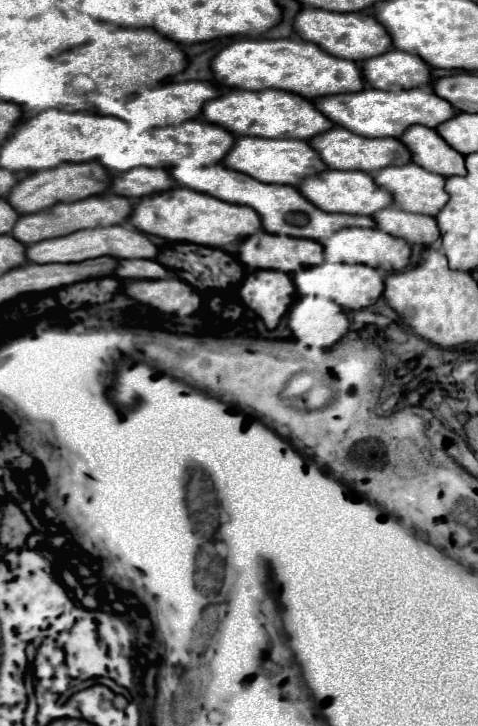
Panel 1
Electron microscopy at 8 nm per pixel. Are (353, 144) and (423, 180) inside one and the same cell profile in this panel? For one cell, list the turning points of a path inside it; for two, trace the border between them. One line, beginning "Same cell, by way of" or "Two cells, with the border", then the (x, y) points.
Two cells, with the border (373, 174), (380, 171), (380, 169), (384, 169), (384, 167), (404, 166), (406, 165), (406, 163), (411, 162)

